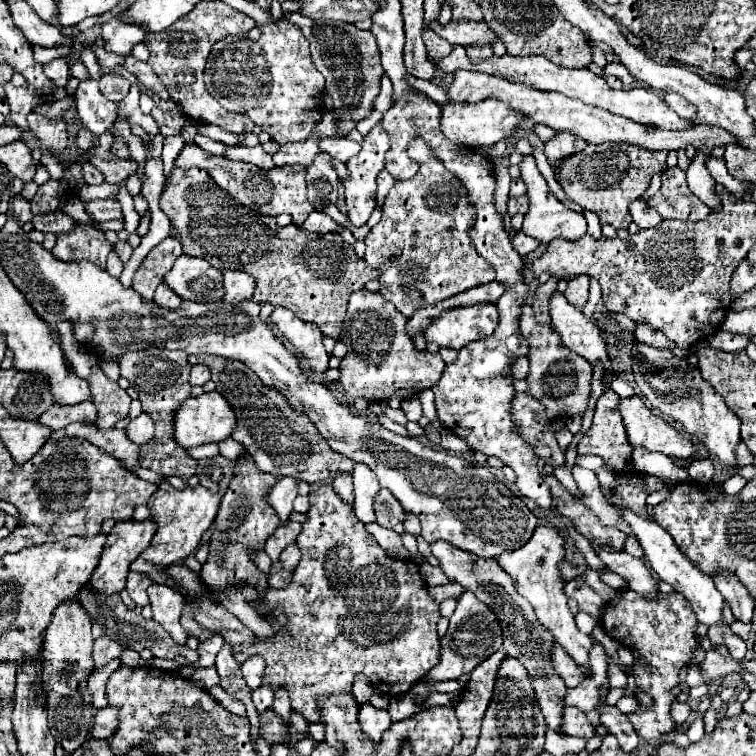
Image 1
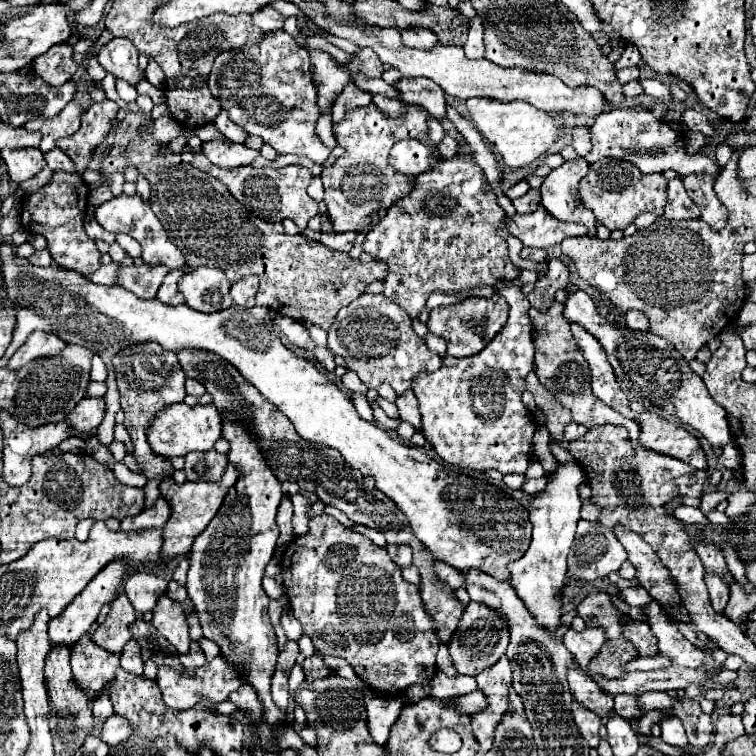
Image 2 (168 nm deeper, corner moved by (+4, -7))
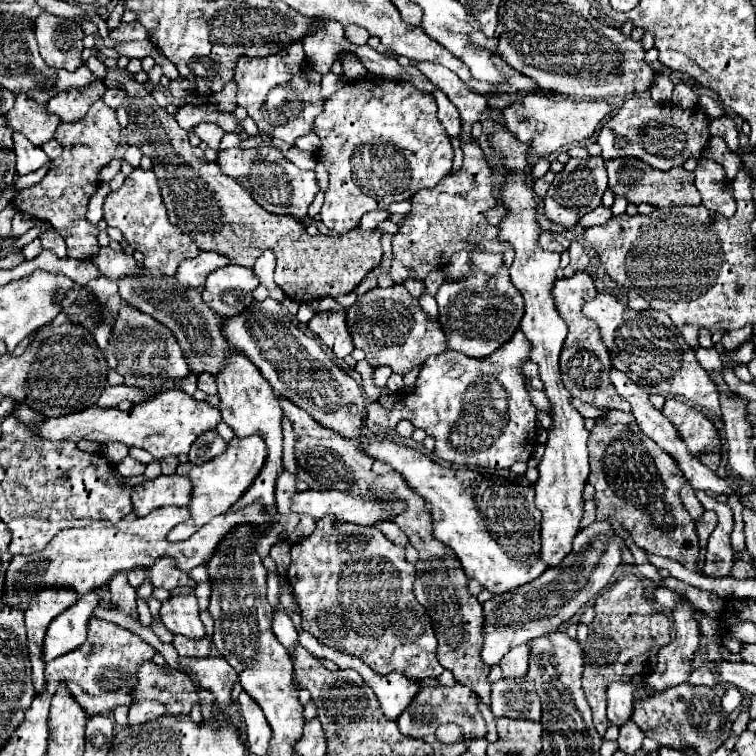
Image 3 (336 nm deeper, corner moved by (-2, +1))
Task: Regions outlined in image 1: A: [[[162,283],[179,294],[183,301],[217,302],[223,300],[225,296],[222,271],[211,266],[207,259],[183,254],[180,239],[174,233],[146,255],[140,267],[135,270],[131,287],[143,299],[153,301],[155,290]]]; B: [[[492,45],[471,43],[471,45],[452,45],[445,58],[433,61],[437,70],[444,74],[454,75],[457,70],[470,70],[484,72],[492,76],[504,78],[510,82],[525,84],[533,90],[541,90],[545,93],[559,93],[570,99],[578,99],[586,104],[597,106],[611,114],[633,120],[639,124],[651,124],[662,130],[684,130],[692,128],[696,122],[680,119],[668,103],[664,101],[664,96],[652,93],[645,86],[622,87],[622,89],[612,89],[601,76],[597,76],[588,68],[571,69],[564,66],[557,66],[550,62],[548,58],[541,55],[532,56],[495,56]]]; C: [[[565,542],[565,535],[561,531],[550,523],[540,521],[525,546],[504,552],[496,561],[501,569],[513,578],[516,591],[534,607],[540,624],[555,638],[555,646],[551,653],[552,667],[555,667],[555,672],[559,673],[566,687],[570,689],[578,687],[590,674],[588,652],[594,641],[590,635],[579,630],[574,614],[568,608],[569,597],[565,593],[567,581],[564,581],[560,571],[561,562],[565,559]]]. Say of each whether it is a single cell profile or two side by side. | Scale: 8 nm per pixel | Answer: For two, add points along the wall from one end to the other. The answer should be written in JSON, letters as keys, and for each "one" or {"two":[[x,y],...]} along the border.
{"A":{"two":[[182,254],[172,263],[170,269],[164,275],[163,282]]},"B":{"two":[[465,47],[466,55],[473,60],[484,59],[492,55]]},"C":{"two":[[555,643],[578,664],[588,669]]}}

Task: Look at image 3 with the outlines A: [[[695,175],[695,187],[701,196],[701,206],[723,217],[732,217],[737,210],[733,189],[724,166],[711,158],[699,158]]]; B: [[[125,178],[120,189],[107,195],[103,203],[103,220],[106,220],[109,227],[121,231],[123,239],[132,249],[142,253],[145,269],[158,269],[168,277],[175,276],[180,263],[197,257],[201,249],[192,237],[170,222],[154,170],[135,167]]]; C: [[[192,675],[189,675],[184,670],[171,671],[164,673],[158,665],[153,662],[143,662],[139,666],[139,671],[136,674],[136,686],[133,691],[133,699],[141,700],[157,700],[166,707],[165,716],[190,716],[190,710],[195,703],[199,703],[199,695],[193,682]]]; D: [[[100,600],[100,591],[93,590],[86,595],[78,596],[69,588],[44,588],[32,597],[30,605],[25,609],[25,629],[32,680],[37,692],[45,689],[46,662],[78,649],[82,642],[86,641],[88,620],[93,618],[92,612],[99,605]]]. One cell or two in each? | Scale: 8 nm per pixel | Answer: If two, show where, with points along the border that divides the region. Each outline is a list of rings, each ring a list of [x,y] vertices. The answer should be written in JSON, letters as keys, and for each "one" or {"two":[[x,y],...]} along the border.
{"A":"one","B":"one","C":"one","D":{"two":[[79,596],[76,602],[60,612],[47,625],[42,643],[42,659],[45,662]]}}

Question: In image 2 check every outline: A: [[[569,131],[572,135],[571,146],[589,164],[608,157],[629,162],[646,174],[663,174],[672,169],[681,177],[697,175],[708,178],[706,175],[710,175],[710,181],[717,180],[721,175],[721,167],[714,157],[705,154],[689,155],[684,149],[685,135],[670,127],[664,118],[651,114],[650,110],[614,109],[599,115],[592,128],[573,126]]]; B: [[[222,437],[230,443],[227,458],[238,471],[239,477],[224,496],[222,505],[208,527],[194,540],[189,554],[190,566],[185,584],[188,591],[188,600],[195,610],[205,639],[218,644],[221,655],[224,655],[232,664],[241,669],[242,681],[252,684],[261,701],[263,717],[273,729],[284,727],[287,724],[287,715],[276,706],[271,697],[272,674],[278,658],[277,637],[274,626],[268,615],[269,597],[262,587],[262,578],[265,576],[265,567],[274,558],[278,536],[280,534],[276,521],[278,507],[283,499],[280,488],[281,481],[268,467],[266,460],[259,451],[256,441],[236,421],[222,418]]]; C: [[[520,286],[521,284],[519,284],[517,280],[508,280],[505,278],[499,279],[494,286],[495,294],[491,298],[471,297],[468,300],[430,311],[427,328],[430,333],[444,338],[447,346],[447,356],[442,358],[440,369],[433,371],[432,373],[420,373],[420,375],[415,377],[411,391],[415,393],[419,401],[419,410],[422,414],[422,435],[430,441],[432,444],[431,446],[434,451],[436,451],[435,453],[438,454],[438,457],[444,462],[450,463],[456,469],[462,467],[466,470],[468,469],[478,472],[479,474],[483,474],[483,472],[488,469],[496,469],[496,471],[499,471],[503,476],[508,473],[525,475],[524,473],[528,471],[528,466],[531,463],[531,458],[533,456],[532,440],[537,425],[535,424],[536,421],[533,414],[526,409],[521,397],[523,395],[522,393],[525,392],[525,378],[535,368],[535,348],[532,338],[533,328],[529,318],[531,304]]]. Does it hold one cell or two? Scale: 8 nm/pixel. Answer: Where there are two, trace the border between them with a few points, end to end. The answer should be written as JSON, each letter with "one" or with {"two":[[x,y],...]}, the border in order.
{"A":{"two":[[591,128],[590,147],[585,155],[586,157]]},"B":"one","C":{"two":[[494,294],[501,296],[508,307],[503,327],[478,352],[470,356],[447,356]]}}

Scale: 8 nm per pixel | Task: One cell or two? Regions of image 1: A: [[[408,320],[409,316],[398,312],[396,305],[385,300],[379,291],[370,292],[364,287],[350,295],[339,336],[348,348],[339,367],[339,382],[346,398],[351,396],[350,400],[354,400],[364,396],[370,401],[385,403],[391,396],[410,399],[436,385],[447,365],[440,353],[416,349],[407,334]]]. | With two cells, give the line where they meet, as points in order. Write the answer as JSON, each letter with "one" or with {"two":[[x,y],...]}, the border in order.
{"A":"one"}

